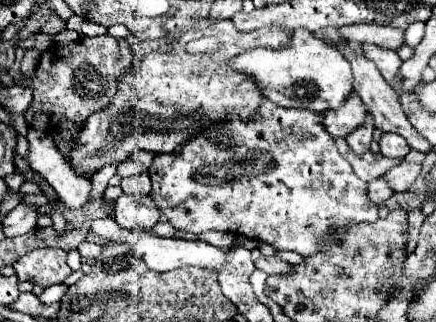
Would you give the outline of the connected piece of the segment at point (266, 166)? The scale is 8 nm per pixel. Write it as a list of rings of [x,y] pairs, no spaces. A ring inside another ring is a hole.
[[[264,102],[248,122],[232,120],[210,126],[178,150],[156,154],[150,166],[150,178],[150,196],[174,228],[192,234],[208,230],[232,232],[268,242],[276,250],[298,252],[304,258],[318,250],[318,240],[330,234],[332,228],[350,222],[374,222],[378,218],[378,208],[366,194],[366,182],[340,156],[334,138],[326,134],[320,122],[320,114],[300,108],[280,108],[272,102]]]

